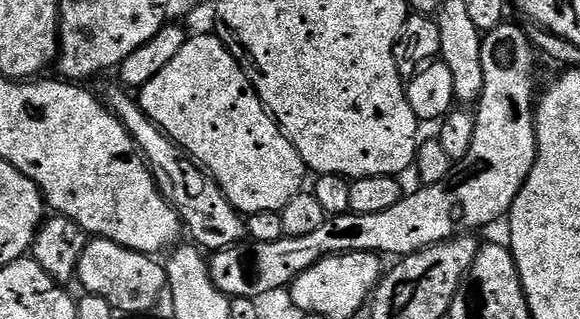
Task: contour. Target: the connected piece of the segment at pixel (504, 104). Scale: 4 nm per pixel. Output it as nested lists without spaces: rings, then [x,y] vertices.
[[[505,21],[493,31],[487,32],[482,41],[484,88],[474,111],[474,141],[470,143],[470,153],[466,153],[466,157],[462,157],[453,166],[444,180],[429,187],[421,186],[413,195],[412,192],[405,194],[404,198],[398,201],[398,205],[384,210],[383,213],[334,215],[325,218],[324,224],[315,233],[306,233],[306,237],[285,235],[283,239],[269,243],[241,241],[236,246],[217,251],[208,259],[208,272],[214,285],[223,295],[232,299],[256,299],[262,296],[262,293],[273,292],[274,289],[291,288],[302,272],[310,269],[310,265],[325,259],[327,255],[371,251],[384,257],[403,257],[444,243],[447,239],[455,239],[458,235],[479,232],[479,227],[488,227],[495,219],[503,220],[511,211],[522,185],[526,185],[526,177],[530,177],[530,169],[534,169],[536,160],[536,59],[538,60],[538,55],[532,46],[531,38],[526,31],[515,27],[511,21]]]

